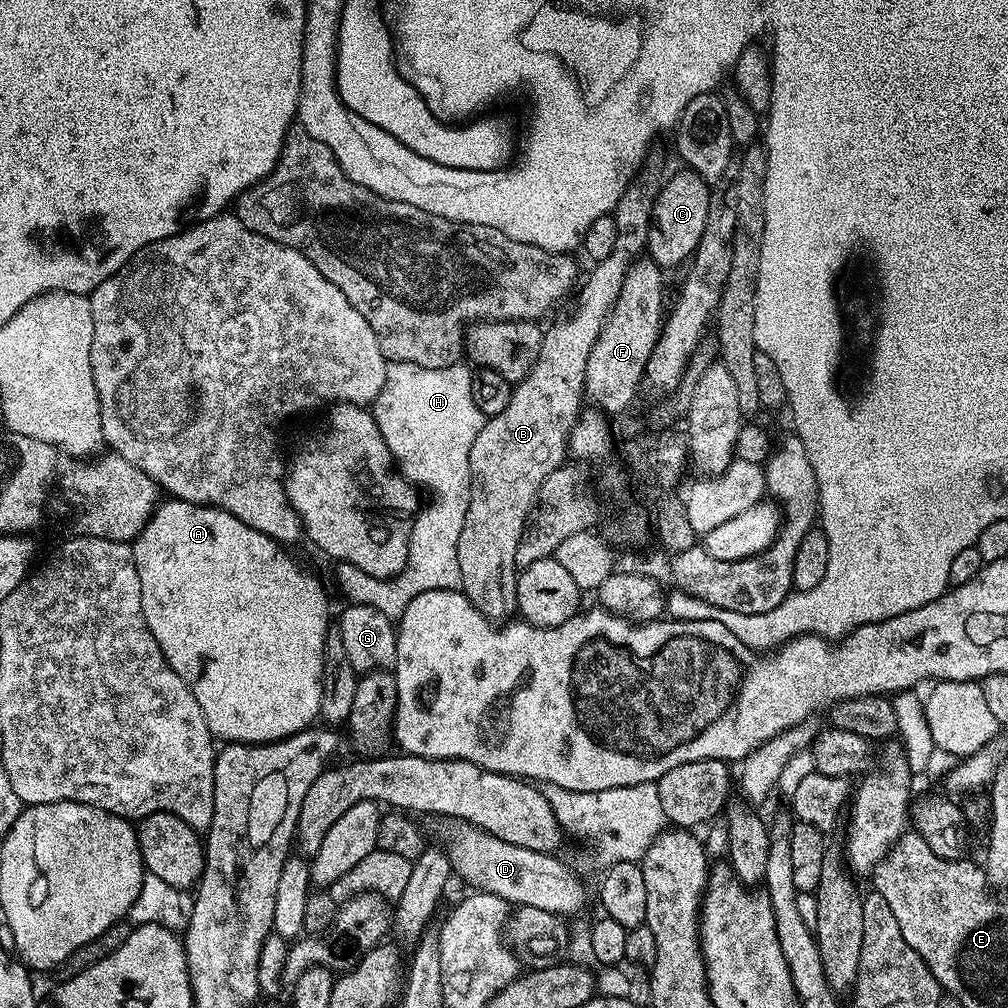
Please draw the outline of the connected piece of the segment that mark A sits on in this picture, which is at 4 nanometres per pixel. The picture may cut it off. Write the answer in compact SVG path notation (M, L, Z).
M168 498L157 503L155 511L146 522L146 526L131 541L134 566L138 570L138 586L142 586L142 614L150 634L158 642L166 662L186 682L186 686L198 698L202 714L210 726L213 737L234 744L273 744L276 740L287 740L288 737L305 731L317 723L322 702L322 674L324 673L324 643L328 637L328 596L320 585L320 580L312 572L299 568L285 549L271 540L266 534L246 526L234 514L211 504L192 504L189 500Z

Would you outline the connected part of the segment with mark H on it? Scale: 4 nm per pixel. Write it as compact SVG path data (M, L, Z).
M389 363L386 382L374 401L376 425L400 475L409 484L429 488L436 495L436 501L429 508L428 505L421 507L416 513L410 534L408 565L399 576L379 580L353 564L335 565L345 601L374 606L393 622L399 621L408 603L418 594L459 589L462 582L458 570L458 537L462 535L462 526L466 526L466 510L470 510L470 450L486 419L474 402L474 372L466 364L423 368Z

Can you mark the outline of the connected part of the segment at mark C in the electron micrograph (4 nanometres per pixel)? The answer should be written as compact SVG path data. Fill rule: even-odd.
M673 171L669 175L652 208L654 230L648 233L646 252L664 270L669 270L668 268L674 267L675 264L683 265L695 253L702 234L710 226L708 203L712 194L709 181L703 180L697 172L683 171L676 173Z

